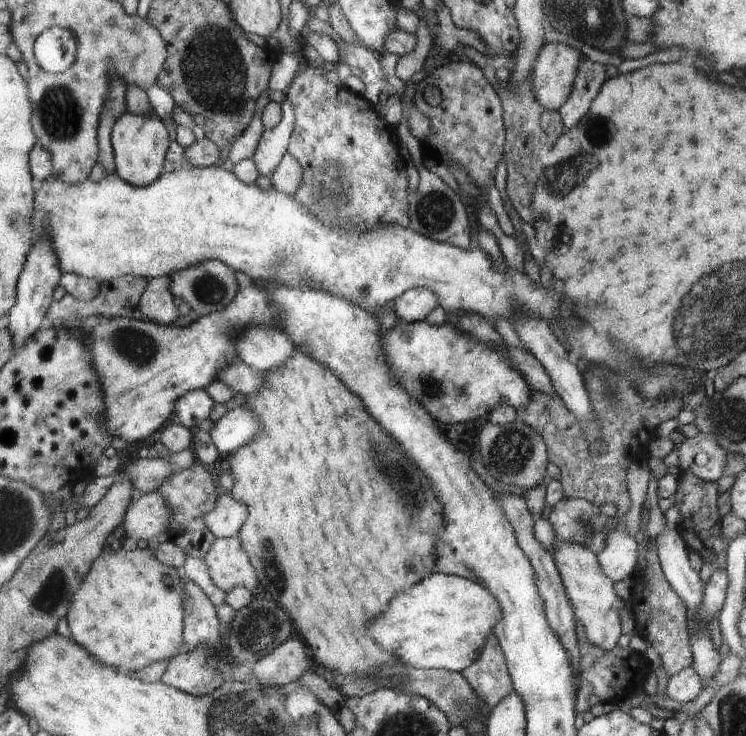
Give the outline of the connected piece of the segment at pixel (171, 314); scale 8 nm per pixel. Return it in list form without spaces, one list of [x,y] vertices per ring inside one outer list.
[[[167,275],[149,281],[148,290],[144,293],[139,306],[144,318],[162,325],[172,325],[179,317],[169,282]]]

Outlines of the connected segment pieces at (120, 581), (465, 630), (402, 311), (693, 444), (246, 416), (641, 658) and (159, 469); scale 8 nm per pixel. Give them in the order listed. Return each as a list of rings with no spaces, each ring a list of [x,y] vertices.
[[[120,549],[102,554],[73,598],[67,618],[72,638],[104,664],[138,672],[184,652],[182,587],[186,576],[159,561],[150,549]]]
[[[436,570],[426,582],[406,590],[402,598],[394,600],[394,606],[376,618],[374,638],[394,650],[401,662],[419,669],[444,669],[462,672],[472,665],[480,654],[486,640],[502,618],[500,604],[481,583],[461,575],[447,575]]]
[[[428,287],[409,289],[395,300],[396,314],[406,323],[422,321],[434,308],[441,306],[438,293]]]
[[[702,433],[685,439],[678,452],[682,472],[690,472],[708,483],[716,483],[723,476],[726,457],[730,457],[716,439]]]
[[[239,404],[214,421],[209,434],[220,456],[226,457],[236,452],[242,444],[248,444],[258,430],[260,424],[256,416],[252,416],[246,406]]]
[[[577,621],[575,624],[575,633],[577,634],[579,644],[579,663],[581,669],[578,671],[577,688],[577,711],[579,713],[588,712],[595,704],[599,702],[612,702],[619,704],[626,698],[643,691],[643,682],[651,673],[651,662],[645,654],[637,653],[630,647],[618,647],[609,651],[603,651],[588,640],[585,626]]]
[[[133,457],[129,464],[119,472],[125,472],[134,483],[138,493],[149,493],[158,490],[161,482],[168,480],[174,472],[167,461],[158,457],[157,459],[140,459]]]

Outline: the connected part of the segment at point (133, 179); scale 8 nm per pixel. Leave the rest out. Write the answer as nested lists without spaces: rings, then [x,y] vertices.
[[[128,111],[121,116],[113,130],[117,173],[129,183],[139,187],[153,185],[162,172],[162,162],[168,150],[168,132],[158,115],[141,115]]]

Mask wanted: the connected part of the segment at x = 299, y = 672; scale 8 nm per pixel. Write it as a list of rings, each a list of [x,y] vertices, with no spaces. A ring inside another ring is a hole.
[[[293,635],[252,665],[258,682],[280,687],[304,676],[313,667],[313,661],[308,645],[299,636]]]

